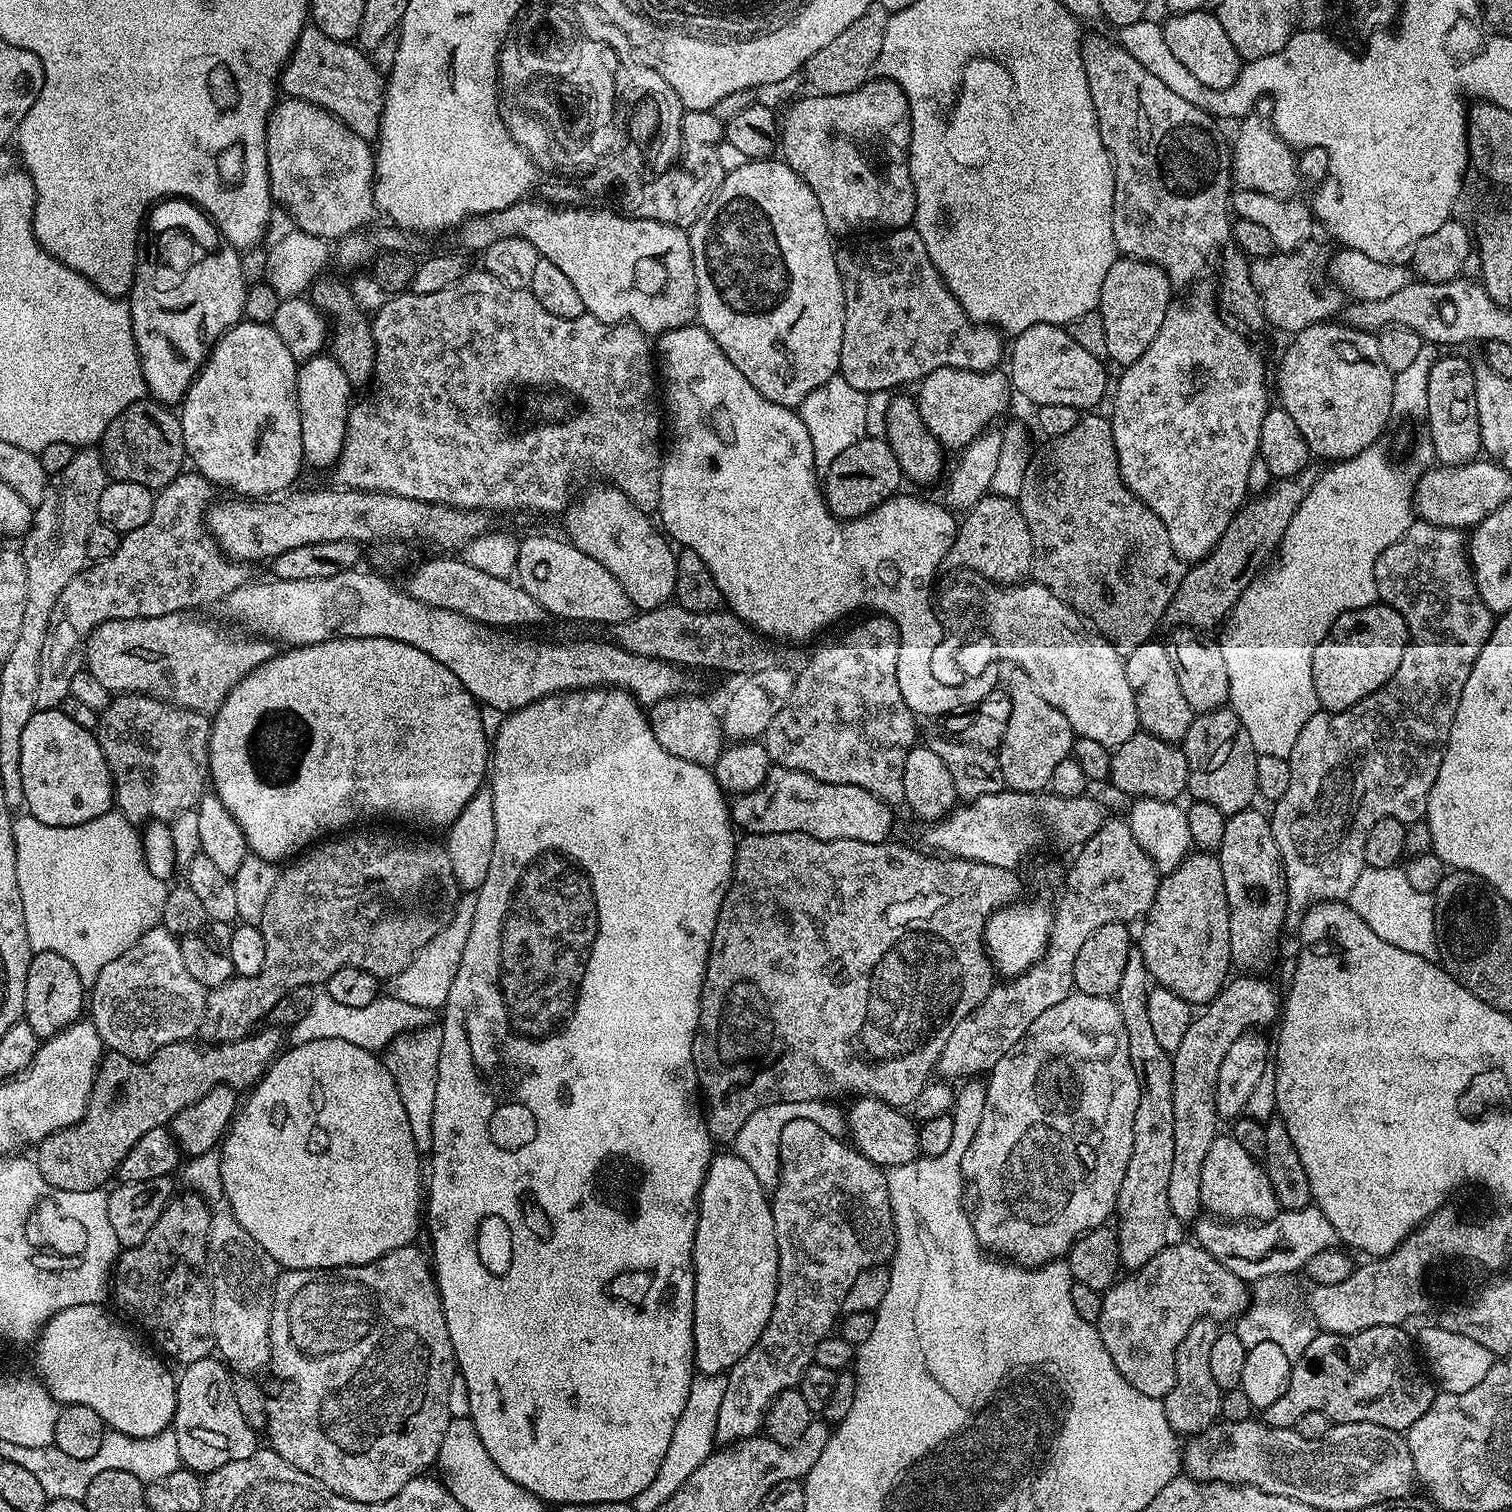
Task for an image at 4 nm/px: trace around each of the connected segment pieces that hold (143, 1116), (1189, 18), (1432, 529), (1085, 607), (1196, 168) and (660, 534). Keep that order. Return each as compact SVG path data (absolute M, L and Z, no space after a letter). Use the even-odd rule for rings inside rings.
M267 1027L245 1034L240 1040L209 1043L204 1049L196 1042L162 1046L146 1062L108 1052L96 1070L96 1081L83 1118L69 1128L50 1134L35 1149L40 1177L58 1190L103 1189L104 1183L115 1177L122 1158L130 1154L130 1146L134 1146L142 1134L171 1125L187 1104L198 1102L218 1084L237 1090L251 1089L272 1067L286 1040L279 1027Z
M1177 12L1167 18L1169 20L1163 21L1162 27L1166 46L1170 46L1170 54L1174 54L1174 58L1178 58L1178 62L1182 62L1182 66L1186 66L1186 70L1190 70L1190 74L1194 74L1194 78L1198 78L1198 82L1202 82L1202 86L1225 88L1236 81L1242 61L1238 50L1234 48L1234 42L1230 42L1226 30L1222 30L1219 15L1212 12Z
M1413 522L1398 542L1394 542L1378 558L1374 566L1376 579L1376 595L1383 603L1388 604L1408 623L1408 645L1402 654L1402 662L1398 670L1374 694L1367 696L1362 702L1350 706L1341 712L1317 711L1315 716L1302 726L1302 734L1298 734L1298 742L1294 742L1294 750L1288 756L1290 766L1290 787L1280 800L1275 801L1273 812L1270 812L1274 842L1278 842L1280 857L1284 863L1284 878L1288 889L1288 898L1293 905L1311 905L1313 902L1340 902L1354 890L1354 882L1358 882L1358 874L1362 874L1366 867L1364 855L1366 854L1366 834L1370 834L1370 826L1382 818L1398 818L1403 824L1408 825L1415 820L1423 820L1428 815L1428 799L1430 790L1438 778L1438 770L1442 766L1444 747L1448 745L1450 726L1454 722L1454 714L1458 710L1458 702L1462 698L1462 690L1466 686L1466 678L1470 678L1472 663L1478 658L1482 646L1492 633L1494 613L1485 605L1483 598L1478 594L1476 581L1472 579L1472 570L1466 559L1466 540L1457 529L1438 528L1434 524Z
M1097 414L1081 415L1078 426L1074 426L1074 430L1062 434L1062 438L1045 439L1043 443L1044 445L1037 452L1035 449L1027 459L1025 477L1022 478L1022 490L1018 499L1022 510L1022 518L1026 518L1026 526L1030 526L1030 542L1032 543L1031 579L1035 583L1046 586L1046 590L1050 590L1050 594L1054 594L1054 598L1058 598L1064 604L1069 604L1104 639L1110 641L1114 647L1119 648L1121 653L1133 652L1138 646L1149 643L1153 639L1152 631L1158 626L1161 627L1166 610L1184 577L1185 565L1170 546L1170 534L1166 534L1166 526L1162 522L1162 518L1158 518L1158 514L1154 514L1154 510L1150 510L1144 505L1126 486L1118 466L1112 421L1109 417L1100 417Z
M1085 35L1080 49L1082 62L1086 66L1090 98L1094 102L1094 114L1098 118L1098 130L1116 175L1112 225L1117 253L1124 258L1158 266L1168 275L1171 284L1180 286L1198 279L1208 259L1219 248L1227 246L1228 249L1220 256L1224 263L1224 269L1220 272L1220 300L1232 312L1250 311L1257 299L1256 287L1252 285L1249 261L1244 253L1229 246L1233 221L1228 220L1228 212L1230 216L1234 176L1230 171L1229 149L1220 141L1220 132L1216 129L1217 117L1186 102L1186 98L1178 98L1170 86L1165 86L1159 78L1150 74L1150 70L1146 70L1146 66L1130 58L1119 43L1112 41L1111 44L1104 36Z
M603 487L586 493L581 500L573 499L564 509L562 519L568 531L567 539L582 550L582 554L594 558L594 562L602 562L602 566L618 578L622 590L626 590L626 598L630 598L637 610L650 612L663 608L676 594L676 552L673 545L649 513L634 507L616 488Z

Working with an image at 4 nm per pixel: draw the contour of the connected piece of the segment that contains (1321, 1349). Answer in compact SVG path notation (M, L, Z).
M1399 1325L1392 1326L1378 1326L1370 1327L1364 1331L1356 1332L1354 1335L1334 1335L1332 1333L1319 1333L1311 1340L1310 1346L1306 1348L1303 1354L1297 1361L1293 1363L1290 1382L1287 1384L1287 1389L1283 1392L1281 1398L1272 1402L1270 1406L1263 1409L1262 1419L1264 1423L1270 1425L1272 1428L1282 1429L1295 1427L1298 1418L1302 1413L1324 1413L1333 1423L1337 1424L1353 1424L1354 1422L1370 1422L1374 1425L1384 1425L1387 1429L1394 1429L1399 1432L1407 1431L1407 1429L1414 1424L1430 1408L1438 1395L1438 1390L1435 1381L1432 1380L1431 1375L1427 1372L1423 1361L1414 1354L1412 1344L1404 1332L1404 1328Z

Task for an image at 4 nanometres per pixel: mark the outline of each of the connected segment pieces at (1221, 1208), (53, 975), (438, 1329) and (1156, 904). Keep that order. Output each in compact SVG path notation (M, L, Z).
M1228 1134L1217 1135L1210 1150L1206 1150L1206 1162L1202 1162L1200 1203L1205 1213L1228 1222L1269 1220L1282 1210L1270 1186L1270 1178L1264 1173L1263 1163L1242 1150L1242 1146L1238 1146Z
M37 952L33 955L26 974L23 1019L32 1027L34 1034L47 1038L81 1019L86 1008L86 985L78 978L78 970L62 958L62 954Z
M415 1243L402 1246L398 1250L390 1250L386 1254L382 1254L382 1258L378 1258L374 1262L366 1262L365 1264L347 1264L345 1268L330 1268L321 1270L319 1268L290 1268L281 1271L276 1278L276 1285L272 1287L272 1354L273 1357L279 1358L280 1355L296 1356L296 1364L288 1365L286 1361L277 1359L276 1372L282 1379L288 1380L288 1388L284 1388L281 1392L271 1393L266 1402L266 1414L268 1415L268 1426L266 1435L272 1439L270 1444L271 1451L279 1454L283 1460L290 1462L290 1466L294 1466L298 1470L302 1470L306 1474L310 1474L310 1478L314 1478L318 1482L322 1482L322 1486L326 1486L334 1494L350 1498L354 1502L386 1502L390 1498L394 1498L394 1494L398 1494L398 1490L402 1490L402 1486L406 1486L406 1482L416 1479L417 1476L427 1473L431 1464L435 1465L440 1458L440 1447L442 1440L446 1435L450 1412L448 1412L448 1395L452 1392L452 1379L455 1381L458 1376L456 1366L456 1355L452 1349L450 1342L450 1330L446 1330L446 1314L442 1310L442 1302L440 1301L440 1291L436 1289L436 1277L433 1269L430 1267L429 1259L424 1255L420 1256L420 1252L416 1249Z
M1193 851L1177 868L1167 873L1156 888L1152 909L1143 924L1140 936L1138 932L1138 947L1149 977L1157 985L1174 990L1174 994L1181 996L1187 1004L1207 1006L1224 987L1230 976L1228 967L1234 964L1230 950L1230 910L1219 855Z

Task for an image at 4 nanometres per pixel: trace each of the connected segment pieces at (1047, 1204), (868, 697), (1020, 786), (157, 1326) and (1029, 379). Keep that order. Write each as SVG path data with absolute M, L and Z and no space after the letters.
M1073 990L1066 998L1062 998L1062 1002L1058 1002L1058 1006L1050 1006L1050 1010L1046 1010L1046 1014L1041 1014L1038 1018L1034 1018L1032 1025L1026 1030L1026 1034L1018 1042L1018 1046L1014 1046L1014 1050L1010 1050L1002 1057L996 1065L992 1067L992 1071L986 1080L988 1089L988 1097L986 1098L986 1106L982 1114L982 1122L976 1131L976 1137L972 1139L972 1147L968 1149L968 1154L964 1162L964 1175L970 1181L970 1188L976 1191L976 1212L971 1213L972 1225L974 1226L974 1234L978 1238L980 1247L989 1253L995 1254L1000 1258L1007 1258L1009 1261L1022 1264L1026 1268L1034 1268L1042 1264L1047 1264L1049 1260L1059 1260L1072 1247L1072 1243L1086 1235L1090 1230L1107 1225L1113 1219L1116 1211L1116 1199L1118 1198L1118 1190L1122 1186L1122 1178L1126 1178L1126 1166L1130 1166L1130 1154L1134 1150L1134 1114L1138 1110L1138 1098L1140 1097L1140 1083L1134 1074L1134 1066L1130 1062L1130 1042L1126 1042L1126 1026L1122 1022L1122 1014L1118 1014L1118 1006L1115 999L1106 996L1091 996L1090 994L1082 994Z
M872 614L869 617L869 620L864 621L857 628L850 629L837 644L832 644L829 648L824 648L821 652L816 653L812 661L801 670L800 676L798 672L788 700L782 706L782 710L778 710L778 714L774 714L770 726L763 734L762 743L764 749L768 751L768 757L772 759L773 765L789 768L790 770L798 770L802 774L810 774L815 780L821 780L827 784L858 786L862 790L874 794L878 799L883 800L885 804L896 806L896 803L899 805L904 798L902 774L904 773L904 763L908 757L908 751L917 743L916 723L918 723L918 720L910 710L910 706L906 706L900 689L902 683L900 674L902 663L900 659L900 632L897 630L895 622L888 616Z
M1012 670L1009 676L1007 673L1006 684L1007 680L1010 722L1006 722L1006 734L998 749L1002 778L1011 791L1040 794L1048 788L1050 774L1054 774L1058 762L1072 756L1074 733L1070 722L1066 722L1066 714L1038 694L1034 682L1030 682L1030 674Z
M184 1190L181 1196L180 1193L173 1195L162 1210L158 1222L154 1222L154 1230L146 1234L141 1244L123 1249L116 1257L110 1277L111 1299L116 1299L117 1306L129 1316L129 1321L137 1320L146 1331L153 1332L152 1340L161 1348L159 1351L169 1361L177 1360L177 1365L180 1366L212 1356L216 1347L212 1282L207 1273L208 1235L212 1214L209 1201L198 1192Z
M1039 324L1022 330L1010 344L1012 372L1010 384L1032 403L1032 406L1074 406L1081 410L1097 407L1103 392L1110 388L1110 380L1104 373L1101 361L1094 354L1082 350L1068 333L1067 327L1059 324Z

